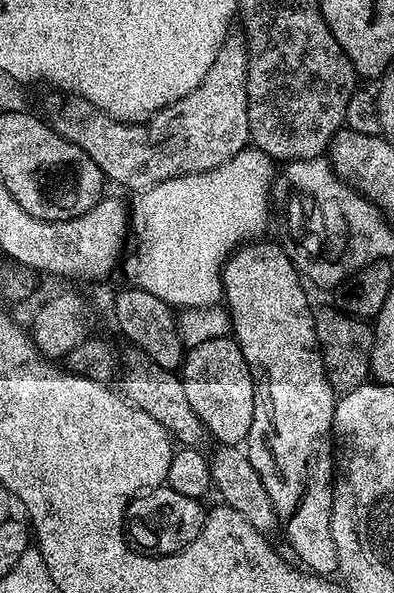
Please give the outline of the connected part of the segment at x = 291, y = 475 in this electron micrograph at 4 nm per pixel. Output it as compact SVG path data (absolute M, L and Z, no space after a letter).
M254 240L238 246L226 258L220 273L223 302L232 322L231 334L249 362L254 380L254 419L247 439L247 453L255 472L259 472L263 480L263 488L267 488L267 496L271 496L283 530L285 526L285 538L297 553L296 561L306 571L333 576L338 573L335 540L331 537L335 477L333 417L338 395L327 380L317 344L315 310L309 307L309 298L301 287L302 275L294 266L288 249L281 247L280 250L275 243L265 241Z

